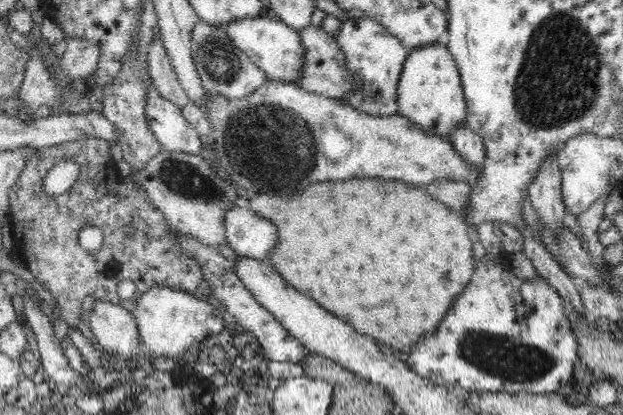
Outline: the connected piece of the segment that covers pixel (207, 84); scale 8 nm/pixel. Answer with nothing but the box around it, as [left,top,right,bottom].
[191,21,268,100]

